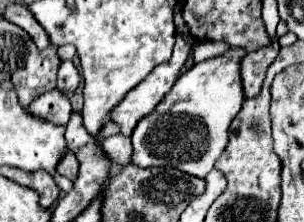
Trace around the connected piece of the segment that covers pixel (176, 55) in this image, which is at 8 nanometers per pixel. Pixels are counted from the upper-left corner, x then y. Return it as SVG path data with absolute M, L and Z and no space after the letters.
M177 36L177 44L173 48L171 60L159 64L151 72L151 76L145 78L137 88L133 88L133 92L129 92L129 96L125 96L125 100L113 110L111 120L121 126L123 136L131 136L137 122L143 116L151 114L155 106L165 98L165 94L173 88L173 84L181 74L181 68L187 62L189 50L191 46L181 36Z

